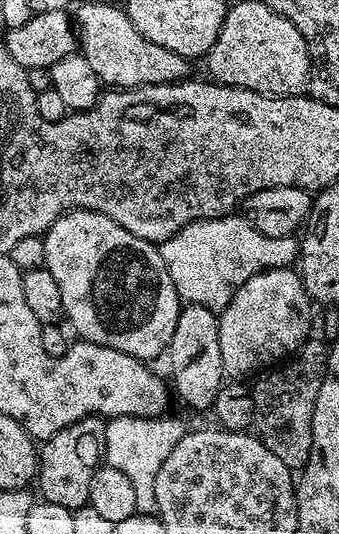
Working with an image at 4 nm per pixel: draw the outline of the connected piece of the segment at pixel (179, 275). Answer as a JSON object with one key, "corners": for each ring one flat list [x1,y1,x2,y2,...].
{"corners":[[235,215,194,221,192,225,186,225,180,233,174,233,158,246,159,255,163,258,163,265,167,268,168,275,171,276,173,287,184,302,221,311,239,290,239,286,244,285,253,274,261,269,281,269,290,266,298,258,300,242,294,236,270,237,257,231,257,227,251,224,246,216,231,216]]}

